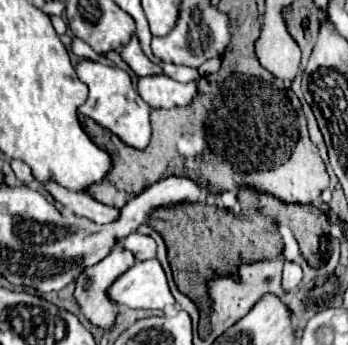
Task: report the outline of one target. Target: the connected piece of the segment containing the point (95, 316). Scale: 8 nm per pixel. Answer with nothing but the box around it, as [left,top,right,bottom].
[75,245,135,329]

